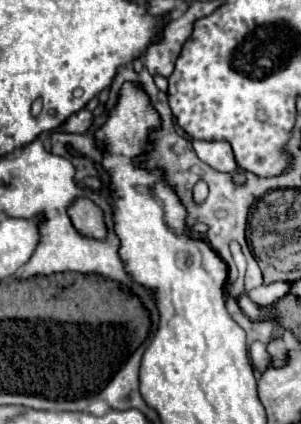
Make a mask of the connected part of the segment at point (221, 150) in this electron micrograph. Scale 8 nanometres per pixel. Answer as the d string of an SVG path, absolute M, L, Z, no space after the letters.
M194 140L194 150L198 154L198 158L206 164L210 164L214 170L218 172L232 172L236 170L236 160L232 154L232 148L228 142L202 142L202 140Z

